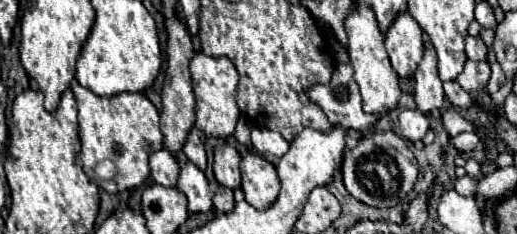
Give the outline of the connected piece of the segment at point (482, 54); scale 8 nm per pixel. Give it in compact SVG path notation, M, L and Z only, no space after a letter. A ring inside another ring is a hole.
M467 37L467 41L465 41L465 53L473 61L487 61L487 47L481 41L481 37Z

